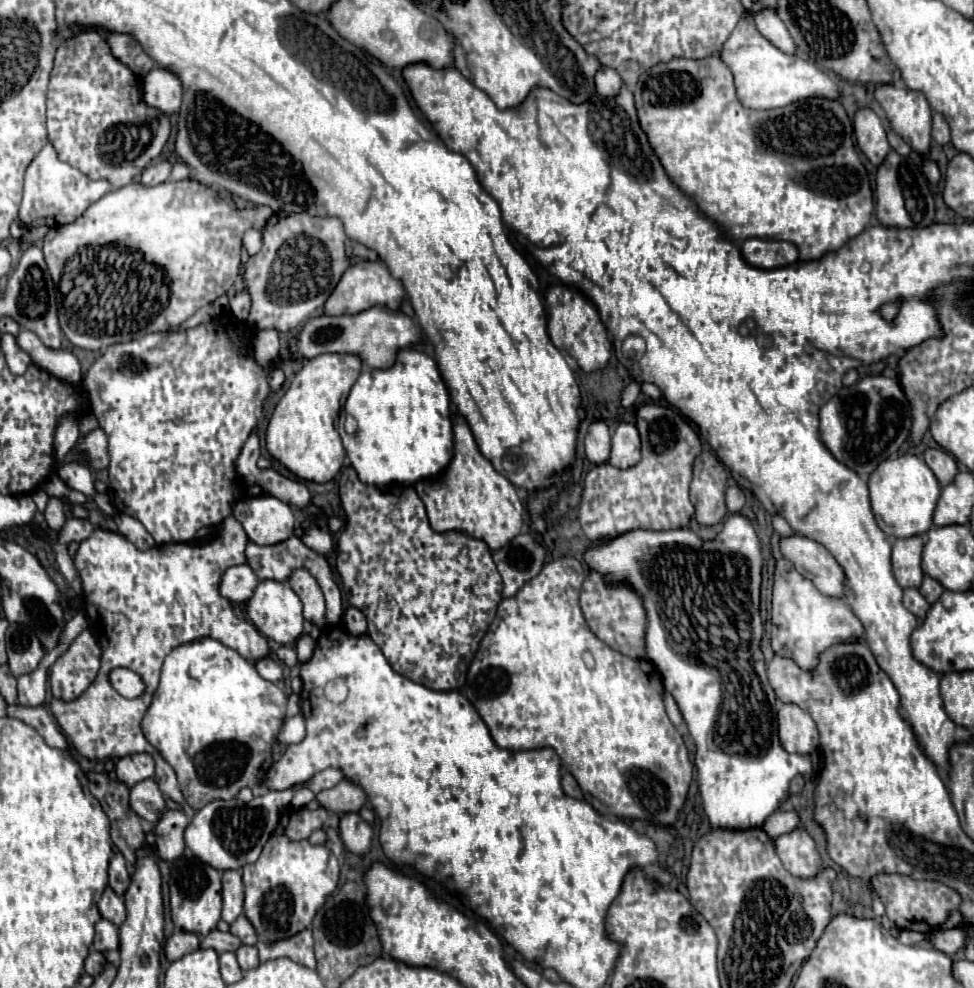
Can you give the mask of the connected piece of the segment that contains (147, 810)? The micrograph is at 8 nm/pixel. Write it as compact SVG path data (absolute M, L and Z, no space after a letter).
M152 778L142 780L130 788L130 808L150 824L160 820L160 814L164 812L164 796Z

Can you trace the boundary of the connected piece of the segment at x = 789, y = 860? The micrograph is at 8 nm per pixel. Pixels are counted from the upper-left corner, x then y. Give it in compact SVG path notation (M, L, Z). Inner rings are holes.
M800 828L774 838L774 846L784 868L794 876L812 878L822 868L814 840Z

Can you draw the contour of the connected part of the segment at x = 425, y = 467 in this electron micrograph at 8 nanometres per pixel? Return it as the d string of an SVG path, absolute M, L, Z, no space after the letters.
M400 350L396 364L388 370L364 370L350 390L344 414L354 416L358 422L360 434L352 438L342 434L340 428L340 436L352 468L366 484L398 482L412 486L420 480L438 478L454 456L450 394L438 364L422 350Z

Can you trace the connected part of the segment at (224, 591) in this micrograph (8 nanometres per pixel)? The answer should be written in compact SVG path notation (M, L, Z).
M248 564L232 566L224 572L220 582L220 594L232 602L248 602L250 594L254 594L254 586L258 586L258 576L250 570Z

